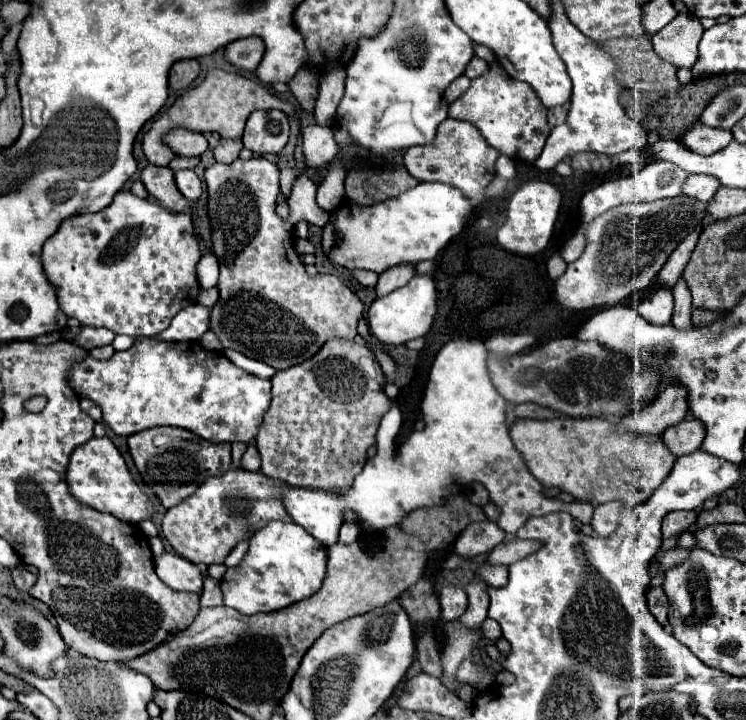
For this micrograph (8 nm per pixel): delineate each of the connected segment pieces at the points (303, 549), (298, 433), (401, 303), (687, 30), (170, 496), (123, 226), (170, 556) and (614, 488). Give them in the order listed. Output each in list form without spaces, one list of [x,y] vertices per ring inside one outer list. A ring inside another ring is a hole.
[[[272,521],[250,539],[244,561],[222,577],[224,605],[242,615],[270,613],[314,595],[326,575],[328,549],[296,523]]]
[[[332,339],[304,363],[296,367],[278,370],[271,379],[271,401],[264,413],[264,423],[258,431],[256,445],[262,455],[262,473],[272,479],[280,479],[288,485],[322,489],[344,493],[352,487],[352,479],[362,471],[366,463],[366,451],[376,443],[376,431],[384,413],[388,413],[392,401],[382,391],[386,385],[380,363],[366,345],[354,341]]]
[[[412,277],[408,285],[396,289],[394,293],[380,297],[372,303],[368,311],[370,331],[380,339],[380,343],[388,345],[404,345],[410,339],[424,337],[436,315],[436,285],[432,277]]]
[[[684,11],[652,37],[653,49],[664,61],[678,68],[691,68],[698,58],[698,43],[702,33],[704,27],[700,25],[700,19]]]
[[[178,427],[144,429],[128,437],[130,455],[142,475],[142,481],[154,491],[164,509],[170,509],[190,497],[200,483],[212,475],[224,475],[230,469],[230,445],[210,443]]]
[[[120,191],[114,201],[98,211],[74,215],[66,219],[56,235],[46,241],[42,263],[52,285],[58,287],[58,301],[68,317],[78,319],[82,325],[106,327],[114,333],[130,337],[152,337],[168,329],[172,317],[186,305],[196,303],[200,283],[196,279],[196,263],[202,257],[200,245],[194,237],[190,213],[170,213],[158,203],[140,199],[130,191]],[[154,227],[154,235],[146,237],[144,231]]]
[[[164,551],[160,557],[154,559],[156,575],[174,591],[186,591],[186,593],[202,593],[202,581],[206,565],[192,563],[176,553]]]
[[[516,419],[510,427],[510,437],[524,455],[530,473],[542,485],[560,487],[578,501],[592,505],[622,501],[626,507],[636,507],[644,503],[676,461],[660,437],[620,435],[608,419]]]

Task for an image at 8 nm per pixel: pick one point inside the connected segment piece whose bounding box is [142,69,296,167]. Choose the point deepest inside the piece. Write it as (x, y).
(222, 102)

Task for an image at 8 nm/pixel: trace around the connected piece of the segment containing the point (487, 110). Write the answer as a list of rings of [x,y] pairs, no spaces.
[[[492,63],[486,75],[472,79],[470,89],[450,103],[448,115],[452,119],[474,123],[492,147],[514,161],[536,161],[550,133],[550,125],[546,121],[548,109],[544,109],[536,93],[526,83],[510,79],[498,63]]]

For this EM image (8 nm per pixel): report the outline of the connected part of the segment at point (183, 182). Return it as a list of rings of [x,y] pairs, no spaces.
[[[192,169],[178,171],[176,173],[176,185],[178,185],[180,193],[184,197],[188,197],[190,201],[196,201],[202,195],[202,181],[198,179],[198,175]]]

